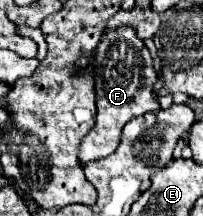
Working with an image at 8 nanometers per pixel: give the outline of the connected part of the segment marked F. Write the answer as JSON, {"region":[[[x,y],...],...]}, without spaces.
{"region":[[[120,26],[116,30],[106,30],[92,54],[90,64],[94,68],[92,74],[94,74],[98,114],[94,130],[90,130],[80,144],[80,154],[78,154],[80,164],[88,164],[112,154],[118,148],[122,128],[126,122],[130,122],[130,118],[160,110],[160,104],[152,94],[152,86],[156,84],[158,76],[152,66],[150,52],[136,36],[126,38],[126,32],[128,32],[126,26]]]}

